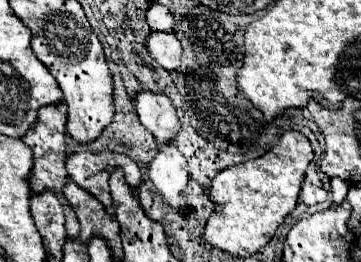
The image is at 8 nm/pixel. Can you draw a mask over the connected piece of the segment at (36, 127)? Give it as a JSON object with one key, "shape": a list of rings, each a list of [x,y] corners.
{"shape":[[[63,102],[59,106],[43,106],[39,110],[37,122],[31,126],[31,130],[21,140],[33,148],[33,156],[35,156],[35,166],[31,172],[31,190],[33,192],[51,190],[51,192],[55,192],[55,196],[59,196],[59,202],[63,204],[63,210],[65,210],[67,236],[75,238],[81,232],[79,220],[77,220],[73,208],[67,206],[67,200],[63,196],[63,186],[67,184],[67,176],[69,176],[65,170],[65,158],[67,158],[67,154],[65,154],[65,122],[67,122],[67,110],[65,110]]]}

